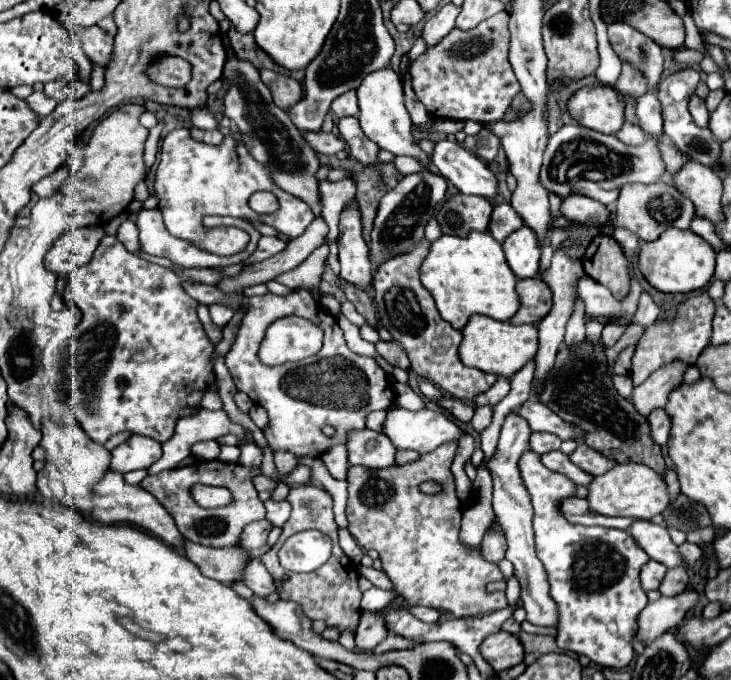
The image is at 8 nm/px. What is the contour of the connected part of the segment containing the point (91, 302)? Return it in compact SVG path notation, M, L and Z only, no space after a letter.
M109 235L101 239L93 259L71 273L65 299L73 301L83 315L77 335L67 345L63 365L63 393L69 397L83 431L101 445L119 431L133 431L165 443L181 417L201 409L201 397L211 389L215 375L209 363L213 345L197 317L199 303L179 287L179 277L171 269L139 259L117 237Z

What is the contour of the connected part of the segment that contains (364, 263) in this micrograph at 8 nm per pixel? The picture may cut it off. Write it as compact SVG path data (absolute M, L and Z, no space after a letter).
M353 199L345 205L339 219L339 263L341 277L355 287L371 287L371 261L365 239L361 237L361 213L359 203Z

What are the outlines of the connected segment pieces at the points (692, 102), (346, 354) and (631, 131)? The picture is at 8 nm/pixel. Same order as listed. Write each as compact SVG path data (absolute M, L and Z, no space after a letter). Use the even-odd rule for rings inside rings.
M691 95L691 99L689 99L689 113L693 115L693 119L695 119L695 123L697 123L699 127L707 127L709 111L707 111L707 107L705 107L705 101L703 101L701 97L697 97L697 95Z
M307 291L289 293L287 297L279 297L271 293L261 297L253 295L247 297L247 303L243 305L247 307L247 315L245 319L241 319L235 341L225 355L225 365L233 377L233 383L237 385L237 391L247 393L253 403L267 409L271 425L263 433L273 451L289 449L295 455L319 457L333 445L345 443L345 435L349 429L363 429L365 417L371 411L389 409L393 405L395 393L389 387L387 373L375 363L375 359L363 355L361 361L361 357L347 347L343 339L343 331L337 325L337 319L329 313L323 313L325 309ZM291 313L311 319L315 325L319 325L325 331L323 349L319 351L319 355L301 359L297 363L283 363L279 367L263 365L257 357L257 351L267 325L273 323L273 319ZM285 375L287 381L283 381ZM311 385L321 389L307 389ZM323 425L331 425L335 429L335 435L325 437L321 433Z
M629 121L621 127L621 131L617 133L617 139L627 143L627 145L643 145L647 137L643 137L643 131L639 131L639 127L631 125Z

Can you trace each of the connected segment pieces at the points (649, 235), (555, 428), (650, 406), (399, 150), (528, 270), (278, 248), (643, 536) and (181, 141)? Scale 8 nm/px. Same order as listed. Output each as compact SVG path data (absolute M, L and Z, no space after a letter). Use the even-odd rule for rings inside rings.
M665 181L651 185L625 185L615 203L615 219L611 229L625 227L633 231L641 241L655 241L669 227L689 229L693 215L695 215L693 203Z
M527 399L515 413L529 423L531 431L545 431L545 433L553 433L561 439L573 439L573 441L583 439L583 431L575 429L575 425L571 425L571 423L563 423L559 419L559 415L555 415L547 405L539 403L535 399Z
M661 367L655 371L645 383L633 389L631 403L637 409L639 415L647 417L655 409L663 409L667 403L667 395L671 393L671 387L677 387L683 381L683 373L687 367Z
M391 65L377 69L369 75L363 77L361 85L357 87L357 97L359 97L359 121L363 133L375 141L381 149L391 151L393 155L409 155L421 161L423 169L429 169L429 155L421 151L421 147L413 141L411 135L411 119L409 113L403 105L403 83L399 75L393 71Z
M521 227L503 241L505 257L519 279L537 277L539 273L539 239L529 227Z
M261 237L255 253L249 259L245 259L243 265L253 265L257 261L263 261L269 257L273 257L273 255L283 251L285 245L287 245L287 241L283 241L283 239L277 239L277 237Z
M633 521L627 531L651 559L663 563L669 569L683 565L677 545L669 539L669 533L663 525L655 525L653 521Z
M185 127L173 129L163 139L161 163L155 175L155 197L159 199L157 207L163 213L167 231L175 237L187 239L200 249L211 251L215 255L223 255L223 257L243 251L247 247L249 235L235 227L205 229L202 225L205 215L231 215L245 221L267 223L277 231L285 233L289 239L303 235L303 231L315 219L311 207L303 199L289 195L279 185L275 185L275 181L271 179L271 171L267 169L269 167L263 163L257 163L253 155L247 151L247 147L235 137L227 135L223 143L207 145L207 143L195 141L189 135L189 129ZM255 191L275 193L281 203L281 209L273 215L257 215L247 203L249 195L253 195Z

